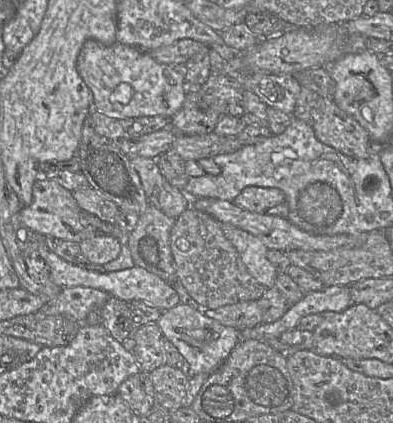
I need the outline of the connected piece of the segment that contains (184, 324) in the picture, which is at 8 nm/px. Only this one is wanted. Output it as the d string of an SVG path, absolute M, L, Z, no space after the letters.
M186 303L164 311L157 324L165 338L171 341L189 364L189 378L199 373L212 374L227 359L231 351L241 341L240 331L224 326L205 315L203 309L197 309Z

